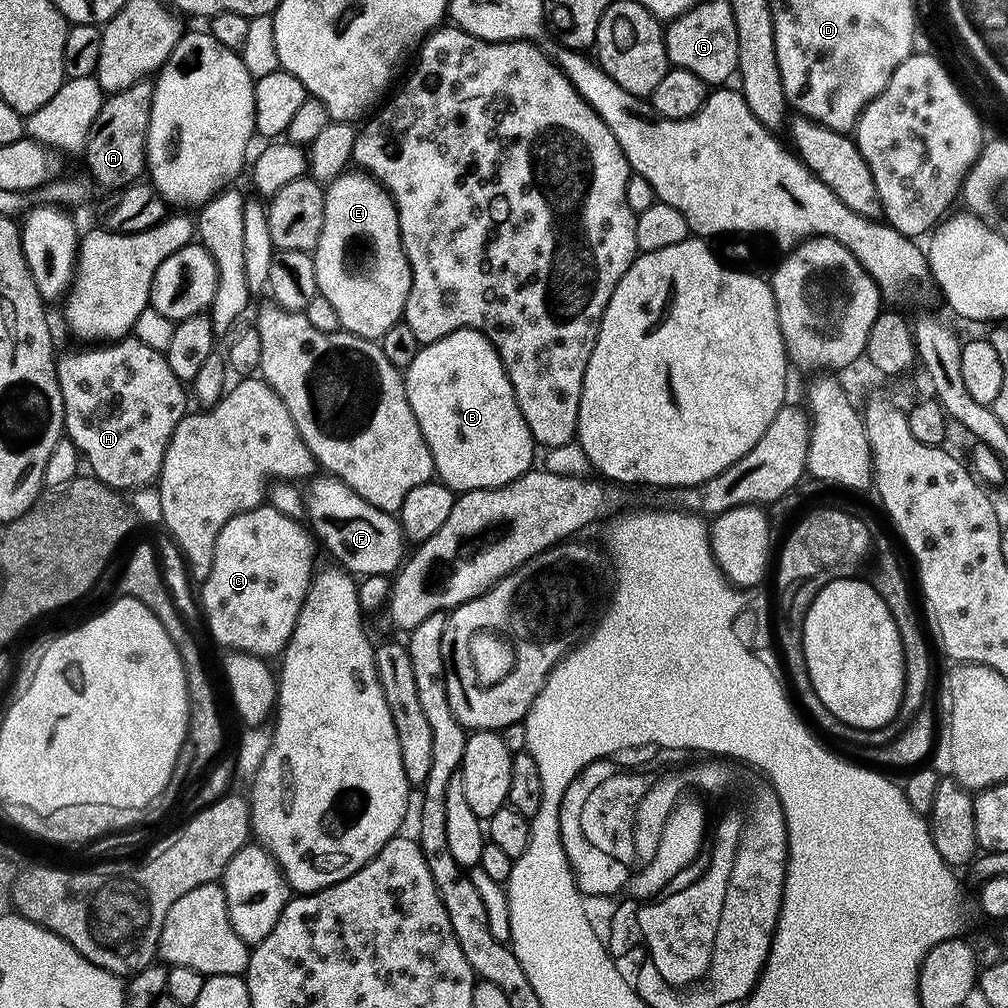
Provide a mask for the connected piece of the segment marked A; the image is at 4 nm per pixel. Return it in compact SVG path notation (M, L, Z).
M148 82L132 84L126 90L109 95L101 106L82 157L88 163L89 174L107 190L127 188L141 179L140 171L145 171L152 90L153 85Z

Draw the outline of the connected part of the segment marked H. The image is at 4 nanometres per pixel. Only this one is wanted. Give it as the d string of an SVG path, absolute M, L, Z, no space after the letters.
M135 336L87 348L57 355L56 377L62 390L65 435L90 464L93 477L109 488L136 490L151 485L159 477L169 439L187 413L185 387L170 370L167 357Z

